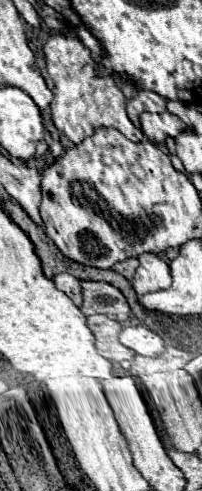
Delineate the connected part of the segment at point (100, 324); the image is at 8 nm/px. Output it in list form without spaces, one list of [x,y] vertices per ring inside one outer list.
[[[90,315],[88,317],[88,327],[96,337],[96,349],[102,357],[106,357],[108,361],[132,361],[134,359],[134,351],[124,347],[118,341],[118,335],[122,331],[122,325],[118,321],[108,319],[106,315]]]

